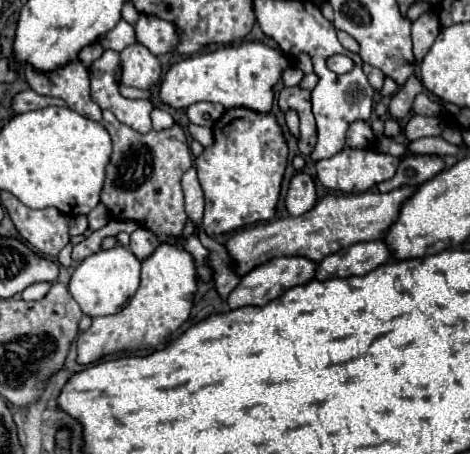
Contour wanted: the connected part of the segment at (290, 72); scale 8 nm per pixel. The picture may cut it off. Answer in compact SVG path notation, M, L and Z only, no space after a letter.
M288 67L284 73L282 73L282 79L284 79L284 85L286 87L294 87L294 85L300 85L300 81L304 79L304 73L298 69L298 67Z

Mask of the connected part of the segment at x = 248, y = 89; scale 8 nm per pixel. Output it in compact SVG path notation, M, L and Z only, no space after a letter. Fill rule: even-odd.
M259 41L242 42L239 45L226 45L204 55L194 55L174 63L160 83L160 101L174 109L186 109L200 101L220 103L226 109L248 107L258 113L268 113L272 109L272 87L280 73L292 61L286 53L270 49Z

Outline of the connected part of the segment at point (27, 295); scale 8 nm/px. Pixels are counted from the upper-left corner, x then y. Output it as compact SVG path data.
M34 283L34 285L30 285L30 287L26 287L26 289L22 291L22 299L24 299L24 301L38 301L38 299L42 299L48 291L50 291L50 285L48 285L48 283Z

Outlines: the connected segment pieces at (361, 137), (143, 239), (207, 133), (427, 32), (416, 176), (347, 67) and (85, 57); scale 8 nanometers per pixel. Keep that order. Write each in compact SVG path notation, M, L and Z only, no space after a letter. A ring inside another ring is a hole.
M354 121L346 133L348 147L370 147L374 143L372 127L366 121Z
M140 227L130 235L130 249L140 261L148 259L156 251L158 245L160 245L160 239L154 233L150 233L148 229Z
M188 125L188 131L190 131L192 139L196 139L200 145L204 145L204 147L210 145L212 129L206 129L206 127L200 127L200 125Z
M432 11L422 13L412 23L412 43L414 43L414 55L416 55L418 61L428 53L430 45L434 43L434 39L440 33L440 29L442 29L440 21L438 21L436 13L432 13Z
M406 157L402 159L396 175L390 181L378 185L378 191L390 193L404 185L418 187L424 181L430 181L430 177L438 175L442 169L444 169L444 161L440 157Z
M338 54L328 59L328 67L330 67L334 73L344 74L353 69L354 62L348 56Z
M92 43L92 45L88 45L86 49L82 49L82 53L78 55L78 61L80 61L82 65L90 67L98 57L102 57L102 53L104 53L102 45L100 45L100 43Z

